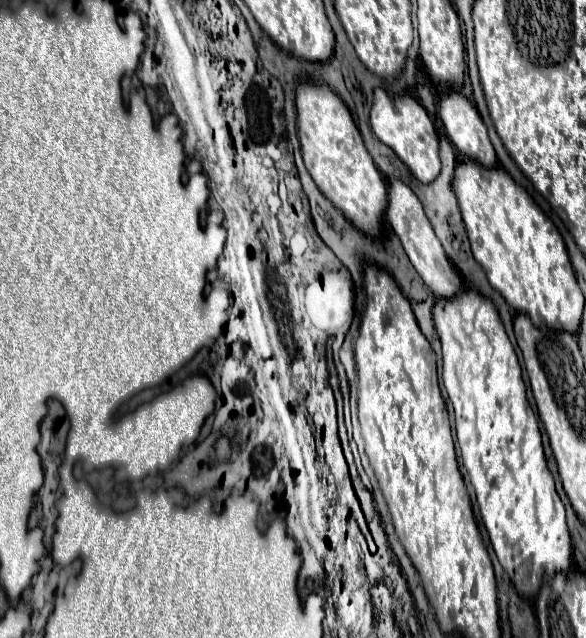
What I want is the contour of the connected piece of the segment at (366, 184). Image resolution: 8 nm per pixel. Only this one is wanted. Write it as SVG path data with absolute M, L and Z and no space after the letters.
M302 83L296 91L296 111L302 157L314 183L356 229L376 237L380 233L382 213L386 209L386 183L382 173L374 167L348 107L328 87Z

